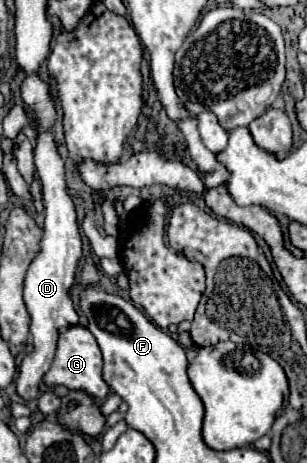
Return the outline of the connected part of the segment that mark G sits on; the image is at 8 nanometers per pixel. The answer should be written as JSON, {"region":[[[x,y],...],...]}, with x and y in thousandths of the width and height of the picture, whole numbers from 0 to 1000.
{"region":[[[228,704],[195,717],[189,756],[169,782],[169,795],[143,808],[143,829],[163,838],[215,834],[221,842],[280,842],[306,860],[345,860],[358,838],[332,816],[332,760],[319,752],[313,730],[274,704]]]}

